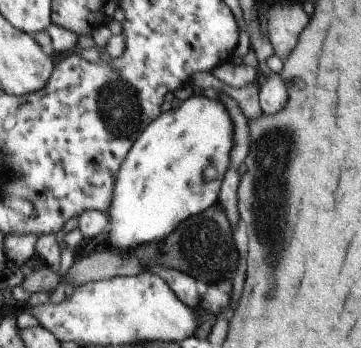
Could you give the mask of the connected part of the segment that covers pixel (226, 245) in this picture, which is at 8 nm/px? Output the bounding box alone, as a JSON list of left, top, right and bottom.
[160,206,239,287]

